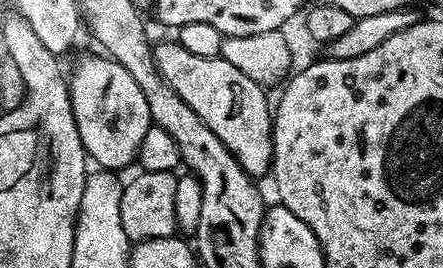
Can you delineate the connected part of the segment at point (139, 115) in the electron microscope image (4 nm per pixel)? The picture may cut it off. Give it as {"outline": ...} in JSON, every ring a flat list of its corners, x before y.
{"outline":[[90,54,87,58,82,58,74,66,74,74,69,75,68,81,70,84,70,103,72,104,72,112,74,113,74,119,76,120,76,128,80,132,80,140,82,141,82,147,85,148,89,161,93,163,95,167,103,170,109,170,111,172,122,172,129,162,133,163,138,156,138,149,140,148,140,140,144,140,144,132,148,132,148,128,152,125,150,121,150,113,148,112,148,100,144,100,144,92,140,92,140,88,136,85,136,80,132,80,132,75,126,71,121,64,114,61,109,56,101,56,97,58,96,55]]}

